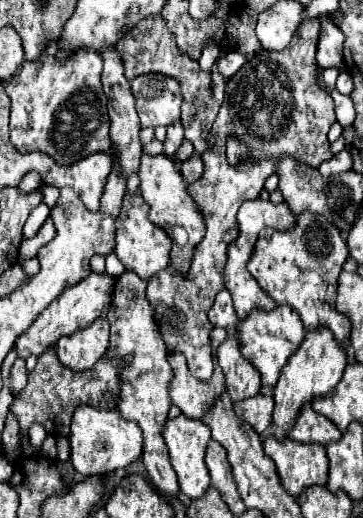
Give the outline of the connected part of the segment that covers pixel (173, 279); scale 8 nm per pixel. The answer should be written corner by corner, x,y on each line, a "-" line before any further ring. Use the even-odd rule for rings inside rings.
310,19
306,23
302,23
296,31
294,41
288,47
290,55
276,55
276,51
262,51
254,57
250,57
246,61
246,65
242,67
242,71
238,71
234,77
228,79
226,85
226,99
222,103
222,109
212,125
210,137
208,137
208,149
206,153
202,153
202,161
204,161
204,175
202,179
198,179
196,183
188,185
188,193
194,197
194,201
198,203
204,221
206,221
206,235
204,239
198,243
198,247
194,249
194,257
190,263
190,271
188,275
174,275
174,271
170,271
168,267
164,271
160,271
158,275
154,275
148,281
148,289
146,295
154,307
154,315
156,321
160,325
160,333
168,345
168,349
172,351
180,351
186,355
188,367
192,371
194,377
206,381
212,377
212,353
210,353
210,331
212,331
212,323
208,321
208,311
214,303
214,297
218,291
224,289
222,285
222,273
224,273
224,261
226,261
226,251
228,251
228,243
232,243
238,235
238,223
236,223
236,213
240,209
240,205
248,199
258,199
262,185
266,181
268,175
274,173
276,169
276,159
278,155
292,155
296,159
302,157
304,163
308,163
310,167
320,167
322,161
332,159
334,155
330,153
330,143
326,139
326,133
330,129
332,123
336,123
336,115
334,115
334,103
332,97
322,91
316,85
316,43
318,43
318,31
320,31
320,23
318,19
-
236,129
244,129
242,133
242,141
248,145
252,157
256,159
254,165
240,165
240,167
230,167
226,161
226,139
228,135
234,135

